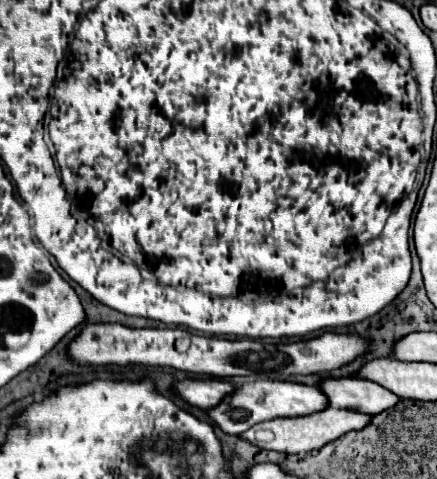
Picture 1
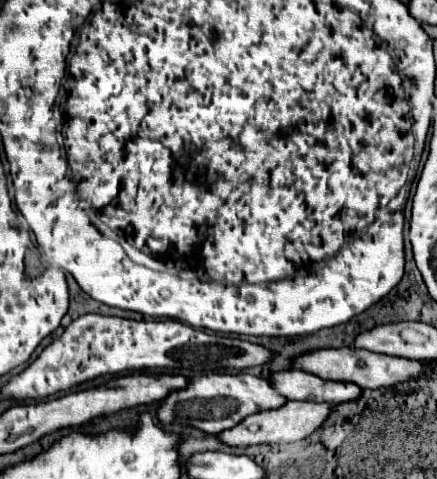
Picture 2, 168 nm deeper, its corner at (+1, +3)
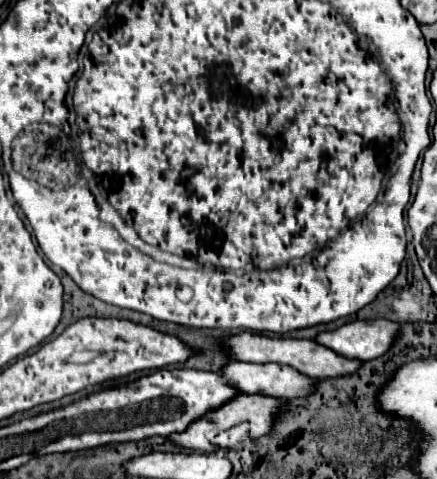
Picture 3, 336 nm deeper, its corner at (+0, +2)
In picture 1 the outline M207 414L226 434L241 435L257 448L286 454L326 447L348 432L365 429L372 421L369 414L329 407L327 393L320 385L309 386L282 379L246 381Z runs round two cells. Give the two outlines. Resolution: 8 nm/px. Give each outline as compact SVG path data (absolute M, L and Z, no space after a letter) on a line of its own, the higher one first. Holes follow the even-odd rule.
M250 380L236 387L231 396L220 402L217 408L207 411L213 422L228 435L241 435L259 422L281 417L309 416L329 408L328 396L320 385L309 386L302 383L280 380Z
M329 407L322 412L315 412L309 416L281 417L259 422L248 431L243 432L241 437L257 448L278 453L298 454L326 447L330 442L337 440L348 432L365 429L371 424L371 421L372 417L369 414Z

